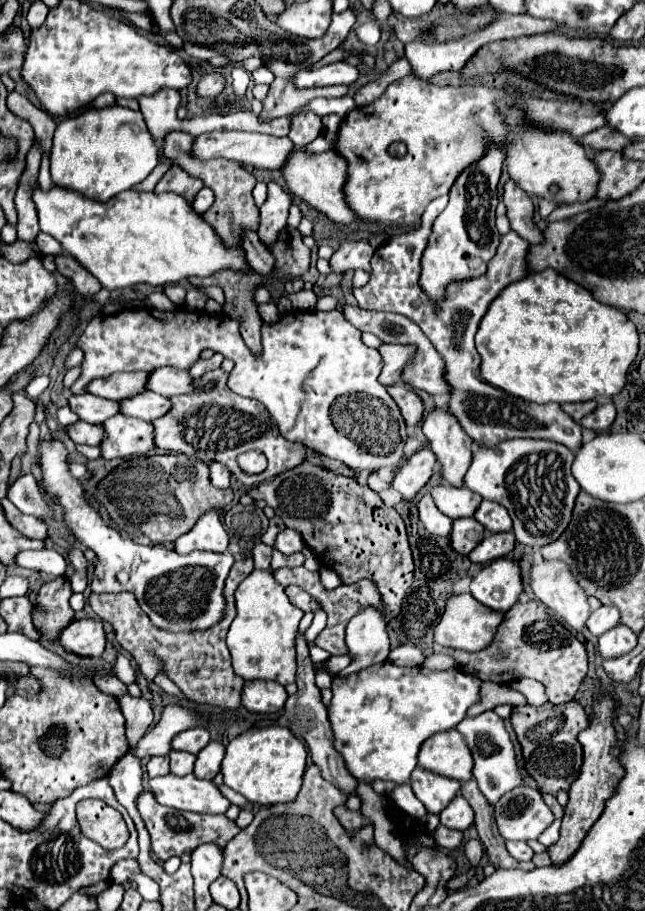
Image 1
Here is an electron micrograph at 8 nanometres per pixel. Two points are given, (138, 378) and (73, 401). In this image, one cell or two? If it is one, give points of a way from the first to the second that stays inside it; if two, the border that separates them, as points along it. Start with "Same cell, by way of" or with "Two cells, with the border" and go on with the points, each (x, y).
Two cells, with the border (85, 393), (90, 393), (100, 398), (106, 398), (106, 400), (119, 401)

